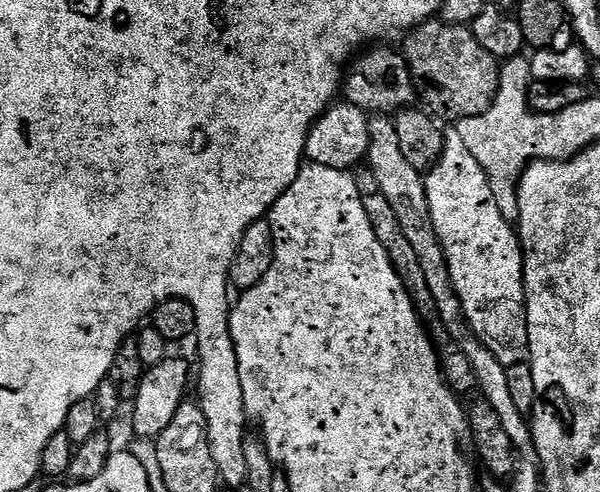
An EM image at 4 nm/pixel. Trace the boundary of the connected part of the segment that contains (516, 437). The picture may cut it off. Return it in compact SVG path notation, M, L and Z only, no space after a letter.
M375 116L369 124L369 152L365 159L366 165L376 176L381 186L382 195L389 200L390 207L394 209L398 223L401 224L401 232L409 240L410 247L417 252L418 263L425 272L425 281L429 284L435 301L435 314L443 322L452 343L457 350L469 358L472 371L476 373L479 384L478 391L483 394L482 398L486 405L495 409L497 416L501 419L501 425L505 428L509 440L515 445L516 451L530 451L533 443L531 441L531 423L528 415L521 413L509 393L509 376L507 366L485 348L482 338L478 338L471 331L471 324L467 321L465 307L457 296L457 283L449 276L449 264L443 251L441 240L435 231L435 225L431 219L431 209L427 199L427 183L424 175L413 164L409 164L408 158L401 152L401 144L397 137L395 119L391 116Z

